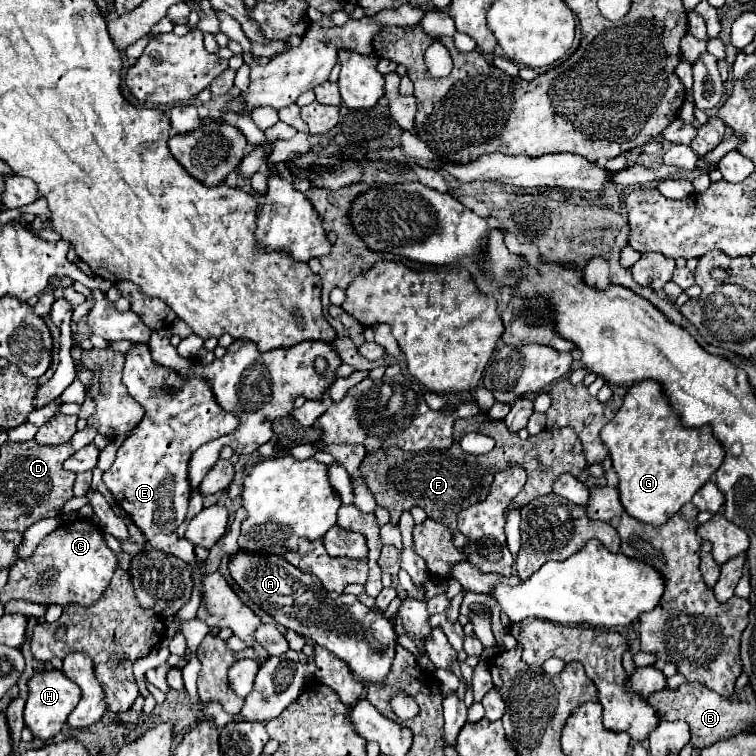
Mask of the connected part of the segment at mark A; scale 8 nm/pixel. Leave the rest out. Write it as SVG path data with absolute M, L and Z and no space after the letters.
M240 551L234 561L230 561L230 575L258 607L276 619L278 625L296 631L342 659L356 681L374 685L384 683L396 653L396 635L390 619L358 603L354 595L342 593L338 597L336 593L328 593L314 575L302 573L278 555L242 555Z

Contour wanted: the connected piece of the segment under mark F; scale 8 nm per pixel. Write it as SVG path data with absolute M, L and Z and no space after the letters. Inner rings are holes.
M478 413L474 419L462 419L458 423L458 435L454 435L456 441L448 451L422 451L422 453L406 453L400 447L388 447L388 449L378 449L370 455L366 455L360 463L360 473L370 489L370 493L376 499L378 507L384 507L390 511L390 523L396 525L398 517L402 511L408 511L410 507L420 507L426 511L430 519L436 519L438 523L446 525L450 531L456 529L456 513L458 509L478 503L488 495L492 477L496 471L506 467L508 463L516 463L526 469L528 479L526 485L520 491L520 503L514 505L526 505L532 499L540 495L548 495L552 491L554 481L562 473L570 473L572 477L580 479L588 487L602 487L606 485L606 479L592 479L588 473L588 463L582 459L582 447L580 439L574 435L570 427L562 427L556 431L542 431L534 437L528 437L522 441L518 433L508 431L504 421L490 419L484 413ZM470 431L480 431L496 441L496 447L486 453L486 455L470 455L460 449L460 437L470 433Z

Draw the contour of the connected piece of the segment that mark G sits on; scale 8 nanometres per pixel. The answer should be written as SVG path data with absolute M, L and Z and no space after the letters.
M640 381L624 397L620 411L600 431L602 443L610 451L612 467L618 475L620 501L628 515L642 523L662 525L716 473L722 465L724 449L714 439L710 427L682 429L678 417L662 397L658 381Z

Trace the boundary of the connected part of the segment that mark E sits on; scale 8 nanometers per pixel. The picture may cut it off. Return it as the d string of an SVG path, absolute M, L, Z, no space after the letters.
M134 343L124 357L122 383L144 407L146 415L134 427L132 435L124 439L112 467L104 471L104 483L112 491L116 503L142 529L152 547L176 555L184 563L206 559L206 549L194 547L192 543L178 543L176 537L176 529L188 513L188 461L200 445L232 433L240 425L240 419L218 405L204 377L182 377L170 367L154 363L146 343Z

